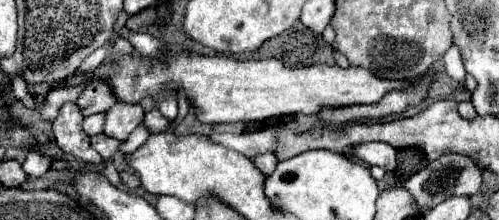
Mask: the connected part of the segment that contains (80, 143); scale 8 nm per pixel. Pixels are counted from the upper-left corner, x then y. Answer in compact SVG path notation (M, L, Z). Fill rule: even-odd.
M68 102L60 108L58 118L54 120L54 138L64 154L76 160L102 164L100 154L90 146L90 138L82 130L82 114L76 104Z

